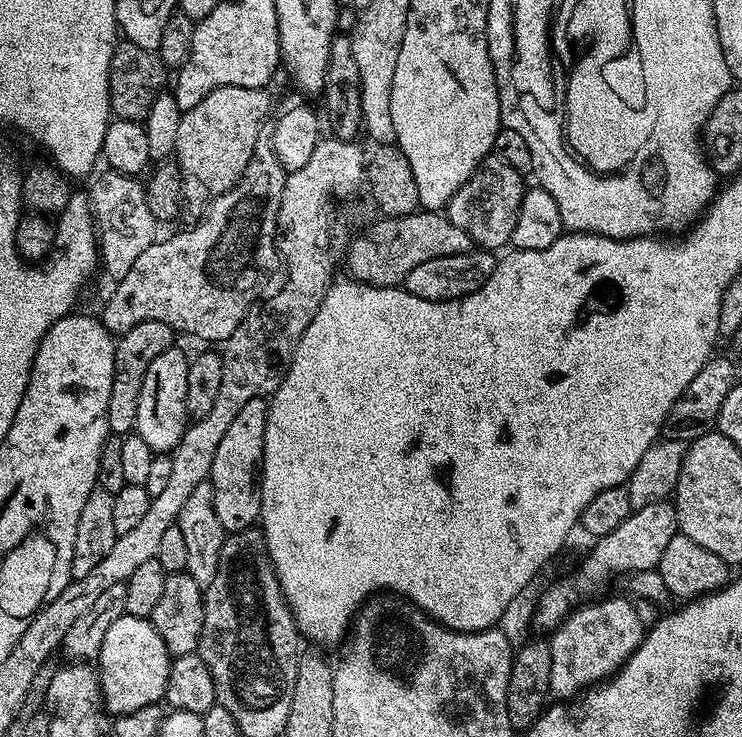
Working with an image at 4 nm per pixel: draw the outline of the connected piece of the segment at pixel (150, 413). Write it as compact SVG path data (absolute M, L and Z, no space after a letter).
M179 346L166 349L150 367L146 369L146 378L142 382L142 394L138 398L138 418L135 435L150 446L154 454L171 454L180 445L182 434L187 430L190 417L186 410L186 370L189 357Z

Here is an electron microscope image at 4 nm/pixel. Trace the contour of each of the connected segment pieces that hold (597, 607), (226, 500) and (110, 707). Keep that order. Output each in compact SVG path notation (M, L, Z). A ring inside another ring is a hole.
M612 596L609 600L599 600L585 603L569 612L559 628L551 633L548 691L561 701L571 701L579 697L582 690L607 680L631 658L634 650L638 650L644 641L646 628L638 620L631 599L623 600L620 596ZM596 602L597 604L592 604Z
M254 398L242 406L242 411L226 429L222 443L214 453L214 466L208 480L214 494L214 514L222 522L225 533L241 532L253 527L260 518L260 465L264 459L268 400Z
M123 615L106 630L106 639L98 657L100 691L105 709L113 717L142 710L142 706L160 704L164 700L166 682L173 657L168 655L162 634L154 630L151 619Z

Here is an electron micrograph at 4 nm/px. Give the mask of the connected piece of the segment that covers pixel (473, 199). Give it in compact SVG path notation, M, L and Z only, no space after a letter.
M488 158L476 169L476 173L464 183L450 198L446 215L454 226L466 230L470 234L473 245L484 250L497 250L507 245L512 238L514 222L518 222L518 206L522 206L522 198L526 191L525 177L514 166L502 159Z

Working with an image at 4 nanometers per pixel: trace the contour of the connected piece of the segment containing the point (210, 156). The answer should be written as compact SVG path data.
M222 86L181 115L174 162L180 168L180 191L187 207L189 204L197 210L203 209L242 178L254 142L258 142L258 134L266 128L264 119L272 104L266 93L264 88Z

